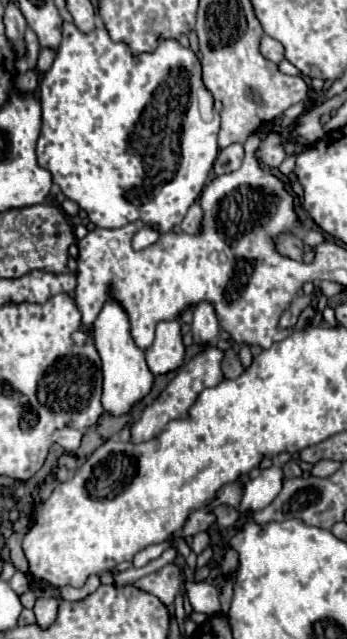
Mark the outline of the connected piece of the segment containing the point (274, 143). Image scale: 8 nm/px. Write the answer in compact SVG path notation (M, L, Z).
M269 132L263 140L261 146L255 152L257 160L261 160L267 168L279 168L279 164L287 158L285 152L285 142L279 132Z

